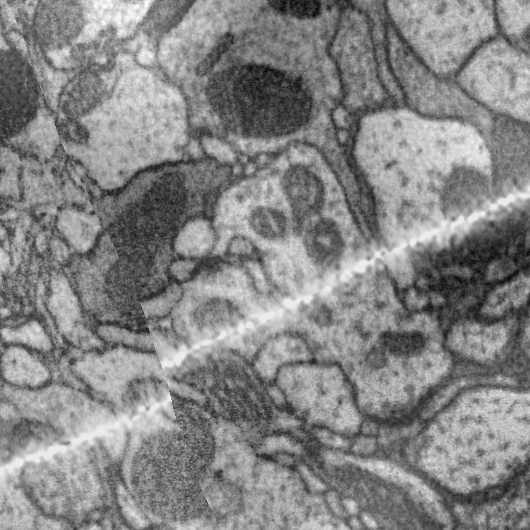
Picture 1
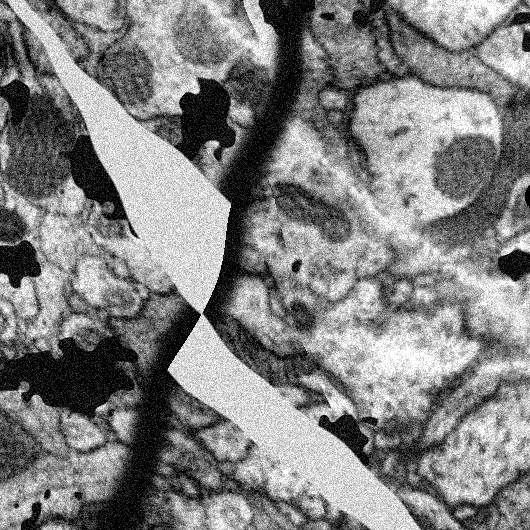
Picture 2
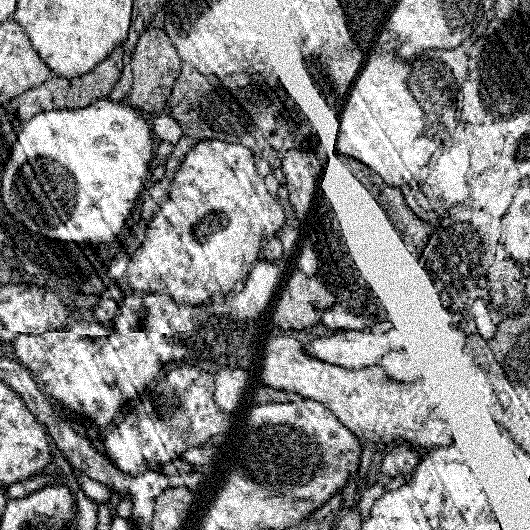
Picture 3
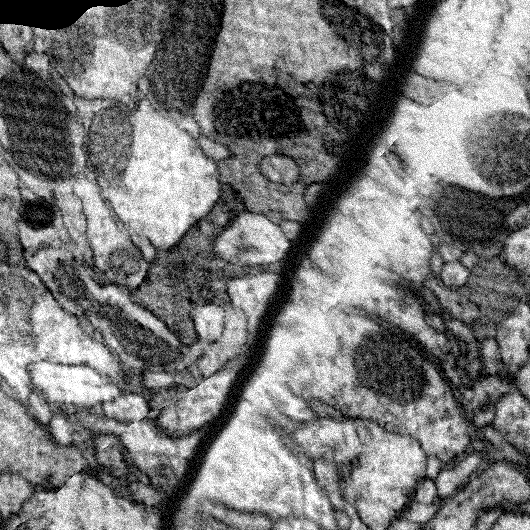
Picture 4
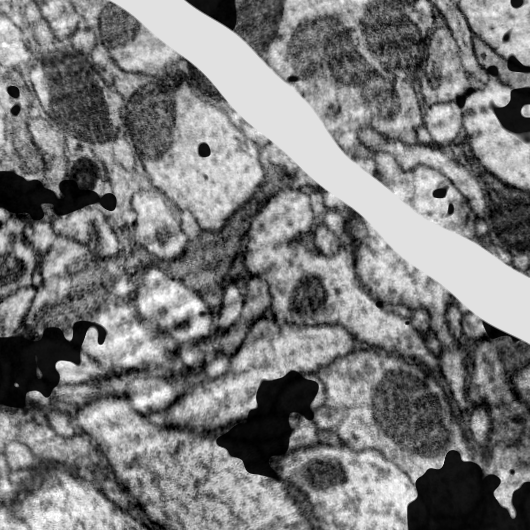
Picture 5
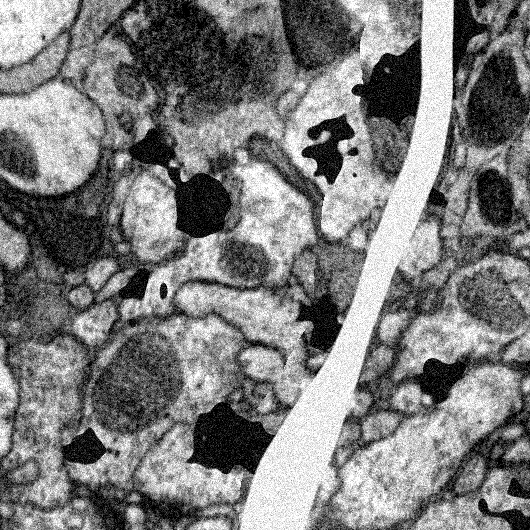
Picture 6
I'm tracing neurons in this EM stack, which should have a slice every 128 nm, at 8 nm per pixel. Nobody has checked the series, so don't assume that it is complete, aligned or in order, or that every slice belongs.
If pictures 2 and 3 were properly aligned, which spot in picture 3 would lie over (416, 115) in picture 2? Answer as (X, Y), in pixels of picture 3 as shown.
(99, 135)

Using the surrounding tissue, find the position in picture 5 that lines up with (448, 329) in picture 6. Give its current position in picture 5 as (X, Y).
(133, 328)

